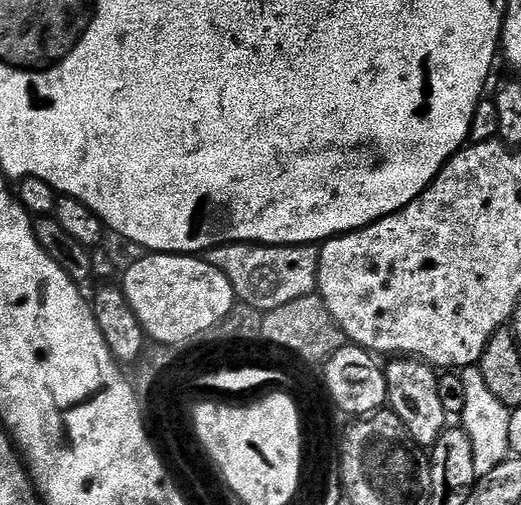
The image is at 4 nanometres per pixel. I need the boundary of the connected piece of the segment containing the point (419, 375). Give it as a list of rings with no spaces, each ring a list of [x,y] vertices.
[[[392,358],[384,368],[384,377],[388,387],[387,407],[406,426],[410,438],[421,449],[431,449],[443,434],[450,417],[442,410],[442,401],[438,399],[438,372],[432,365],[415,358]]]

